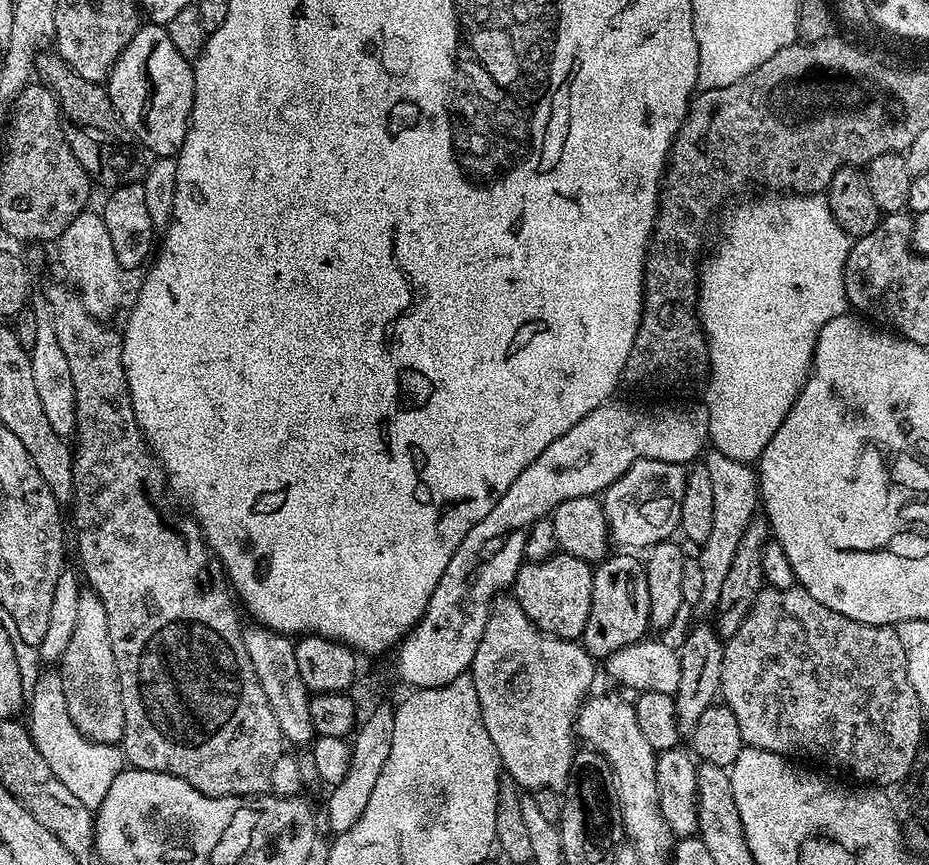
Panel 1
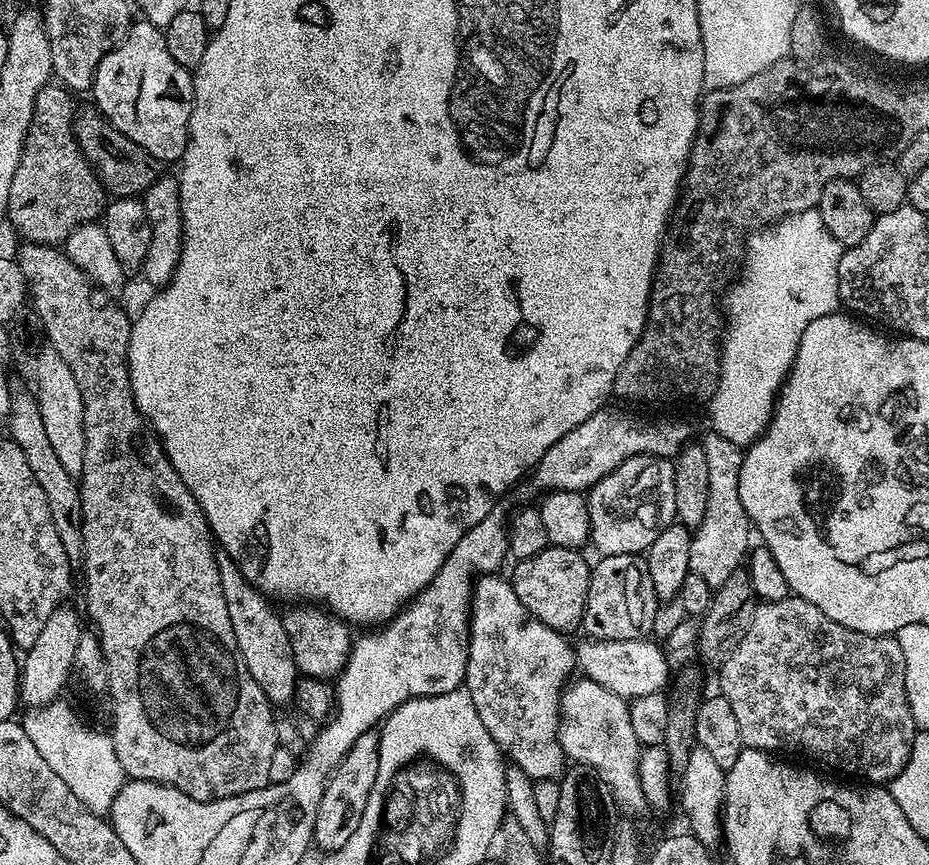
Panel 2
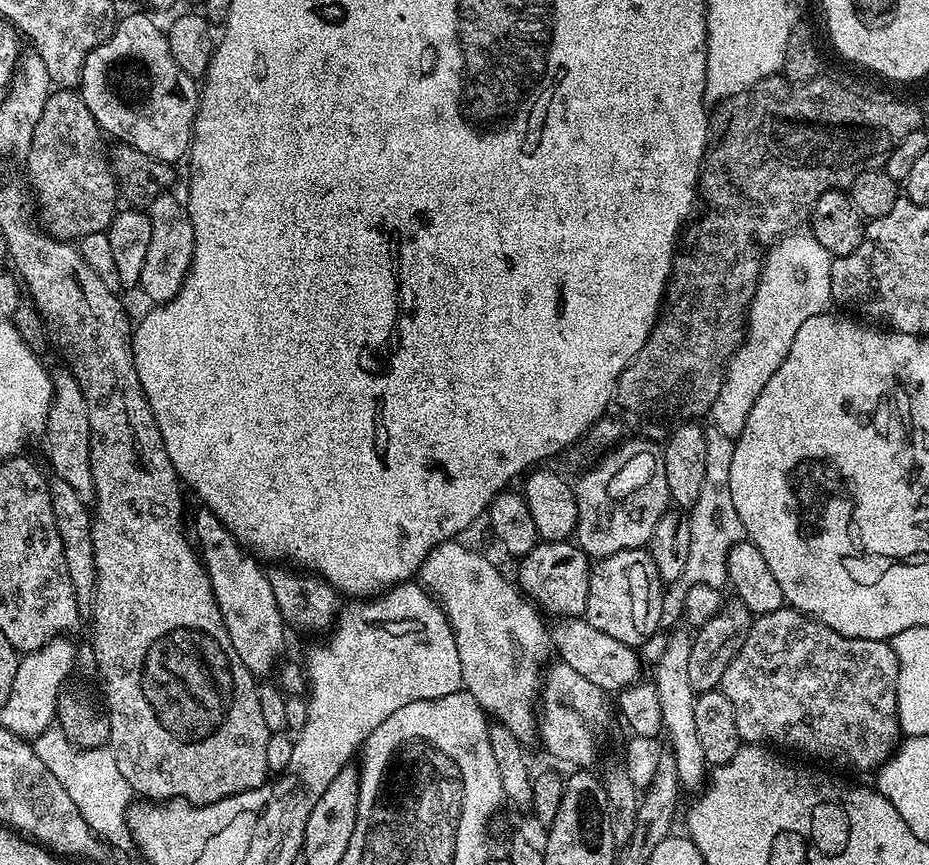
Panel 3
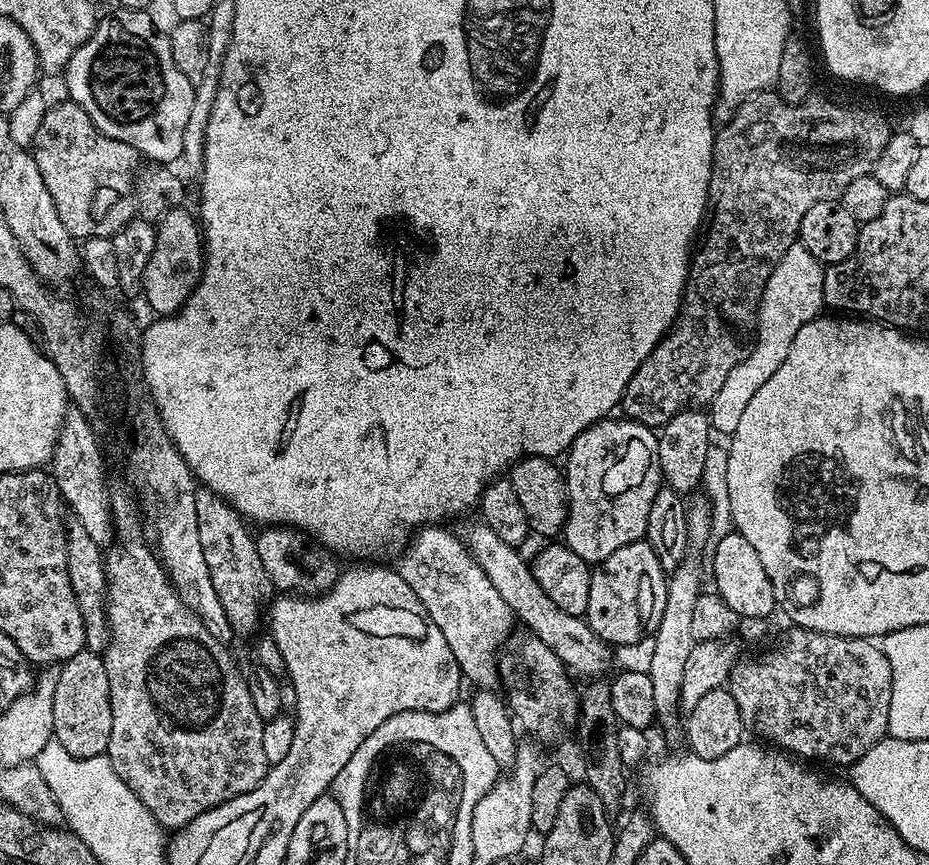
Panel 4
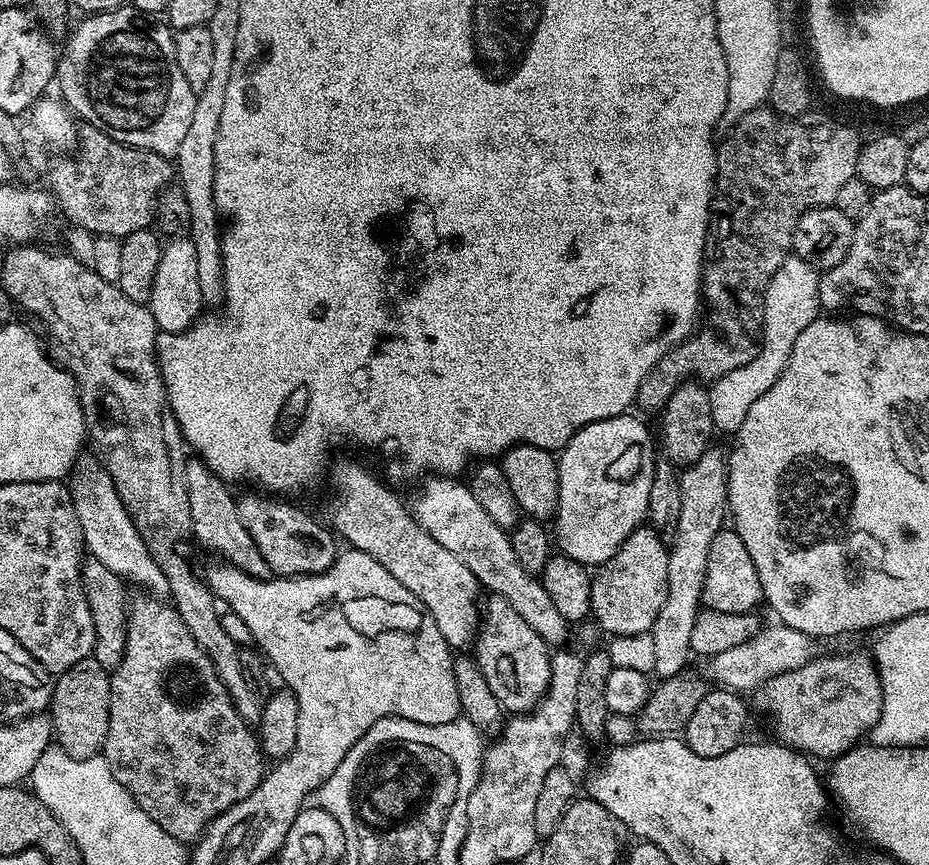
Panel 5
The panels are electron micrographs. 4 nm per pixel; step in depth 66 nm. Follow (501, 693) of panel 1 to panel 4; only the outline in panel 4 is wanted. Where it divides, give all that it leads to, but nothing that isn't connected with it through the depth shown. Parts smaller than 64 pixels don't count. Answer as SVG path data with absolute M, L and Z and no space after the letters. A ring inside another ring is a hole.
M424 526L412 540L412 545L400 556L398 571L400 576L414 590L414 594L426 606L434 626L442 630L442 638L446 638L446 646L454 654L454 658L460 667L461 677L466 678L477 689L495 689L498 684L498 653L500 643L504 639L507 641L513 635L512 624L514 625L514 615L510 606L506 604L502 594L494 590L494 582L486 578L486 570L478 566L476 559L472 557L463 539L451 536L444 529L444 526Z

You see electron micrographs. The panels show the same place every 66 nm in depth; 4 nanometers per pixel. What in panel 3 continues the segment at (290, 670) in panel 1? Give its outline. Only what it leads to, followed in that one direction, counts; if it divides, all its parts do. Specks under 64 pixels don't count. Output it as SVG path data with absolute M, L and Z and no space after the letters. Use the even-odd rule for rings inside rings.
M203 506L197 507L197 509L194 540L198 545L198 555L204 568L208 571L214 598L218 602L218 610L222 614L222 622L226 626L226 634L230 634L230 642L234 642L234 650L238 650L238 658L242 658L246 670L250 670L252 675L257 678L267 677L264 675L272 671L275 673L281 663L280 655L284 652L284 631L286 631L284 616L278 610L274 590L268 581L268 572L260 569L261 561L243 544L237 542L234 534L230 534L230 530L226 530L224 523L210 509Z

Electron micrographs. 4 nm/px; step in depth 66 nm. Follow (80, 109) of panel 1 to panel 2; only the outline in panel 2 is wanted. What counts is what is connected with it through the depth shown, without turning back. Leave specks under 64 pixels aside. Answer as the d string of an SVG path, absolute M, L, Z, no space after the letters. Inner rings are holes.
M95 110L81 111L75 122L76 140L84 151L84 156L96 170L96 176L101 185L113 197L134 196L139 197L156 179L162 175L162 164L138 142L130 142L126 134L122 134L106 117Z

